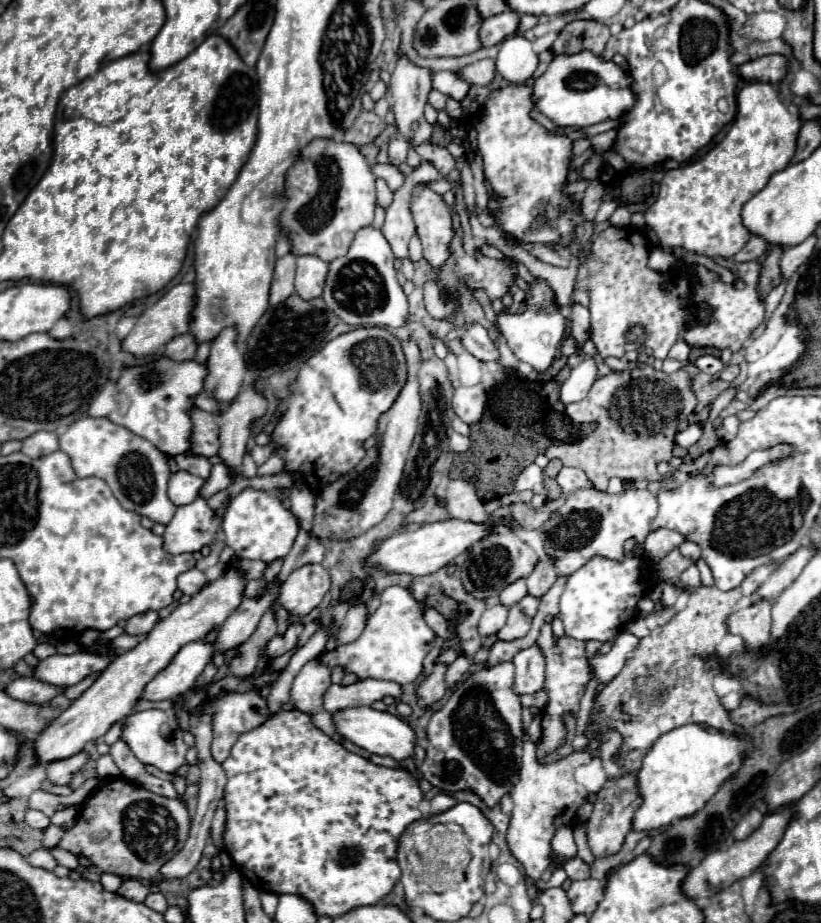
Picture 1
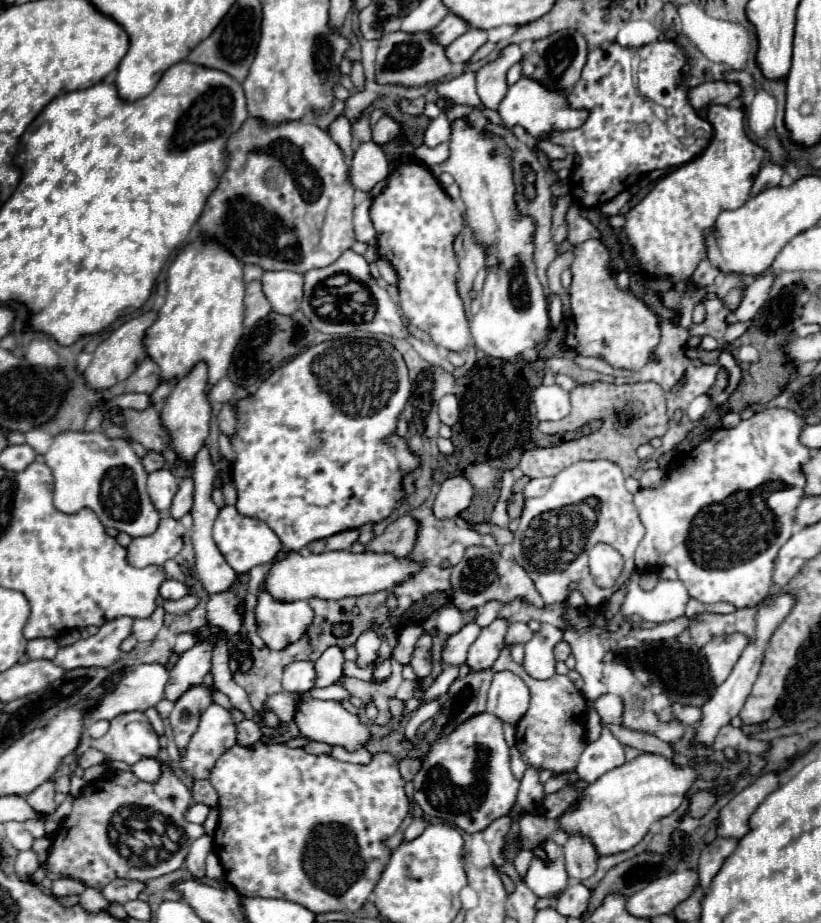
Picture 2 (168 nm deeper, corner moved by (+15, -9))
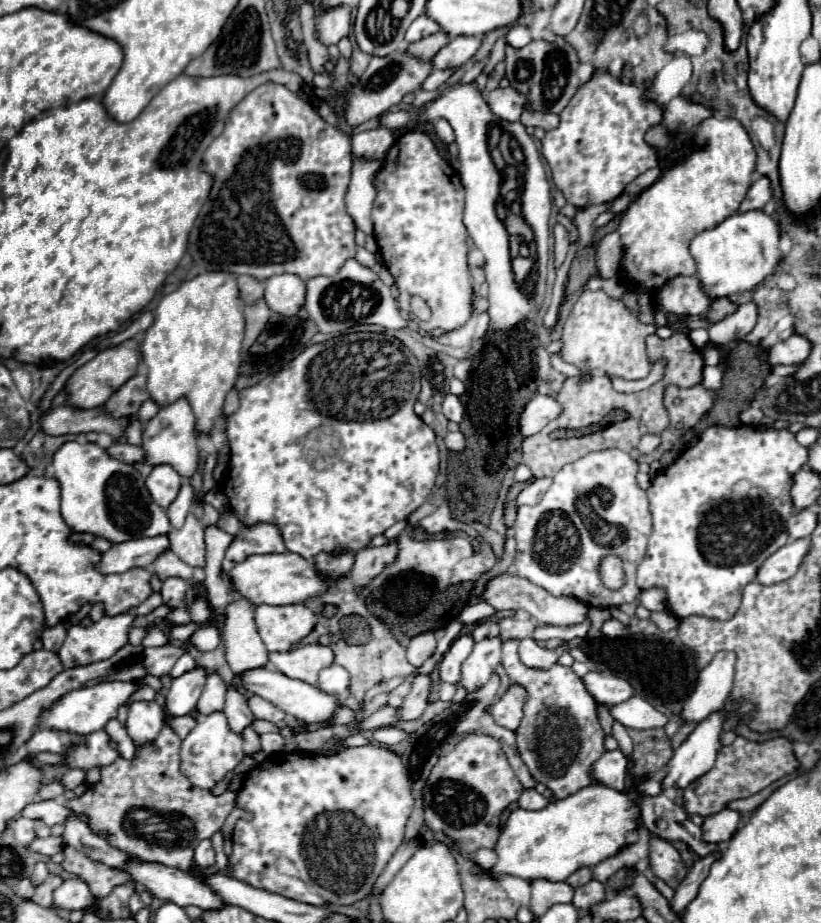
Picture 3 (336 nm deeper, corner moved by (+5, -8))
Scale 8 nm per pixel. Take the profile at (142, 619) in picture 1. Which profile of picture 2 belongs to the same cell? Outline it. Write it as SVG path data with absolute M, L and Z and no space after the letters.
M122 616L104 624L98 634L78 640L72 646L60 648L54 664L60 664L64 670L74 668L110 668L120 658L120 644L132 634L132 618Z

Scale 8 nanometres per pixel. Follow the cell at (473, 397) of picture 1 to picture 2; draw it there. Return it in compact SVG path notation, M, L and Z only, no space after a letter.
M448 394L438 402L438 416L446 426L454 426L458 422L460 404L458 404L458 398L454 394Z

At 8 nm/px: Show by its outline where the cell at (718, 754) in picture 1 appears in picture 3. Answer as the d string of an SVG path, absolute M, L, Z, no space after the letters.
M654 779L636 783L630 793L618 793L606 785L590 785L562 801L550 801L540 811L514 809L494 845L498 861L486 873L494 879L514 875L526 881L566 881L576 869L594 867L616 855L626 843L626 833L638 827L636 819L640 811L634 799L640 795L658 795L660 791L660 783Z

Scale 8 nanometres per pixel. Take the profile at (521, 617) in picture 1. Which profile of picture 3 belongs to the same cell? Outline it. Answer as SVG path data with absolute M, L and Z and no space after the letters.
M500 637L484 639L474 645L472 653L462 663L462 675L458 681L468 693L484 687L490 675L496 671L496 665L500 663L500 647Z

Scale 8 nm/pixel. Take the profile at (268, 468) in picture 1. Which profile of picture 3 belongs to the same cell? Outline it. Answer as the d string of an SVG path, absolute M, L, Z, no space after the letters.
M226 511L226 513L222 513L222 515L220 515L220 519L218 519L216 527L220 527L222 531L226 531L226 533L230 533L230 535L236 535L236 533L240 531L242 523L236 519L234 511Z

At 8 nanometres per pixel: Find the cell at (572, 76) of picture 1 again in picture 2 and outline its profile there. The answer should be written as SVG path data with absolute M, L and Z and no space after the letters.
M522 76L514 86L508 88L508 94L500 102L498 114L500 114L506 128L522 126L536 140L550 140L552 132L566 132L566 130L580 128L590 116L590 112L586 108L580 108L580 110L572 108L568 102L568 94L570 92L566 92L566 90L548 88L534 78Z

